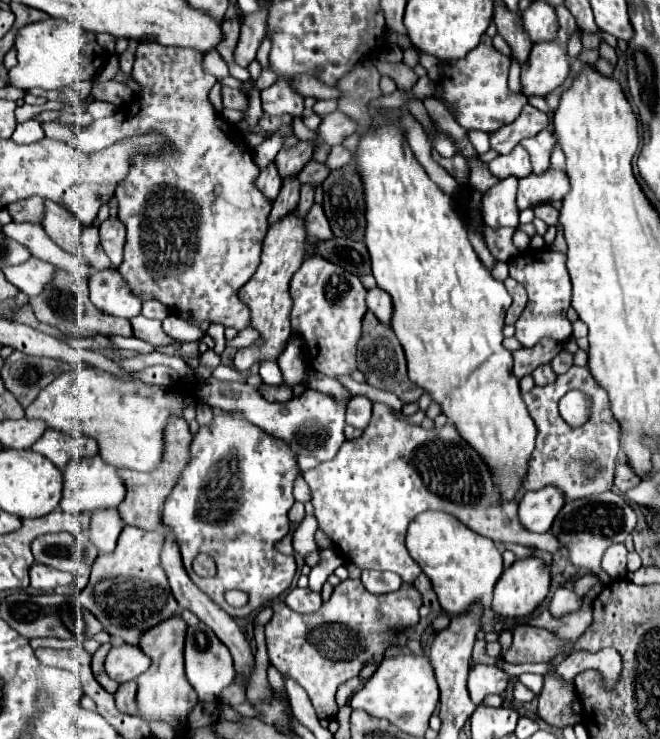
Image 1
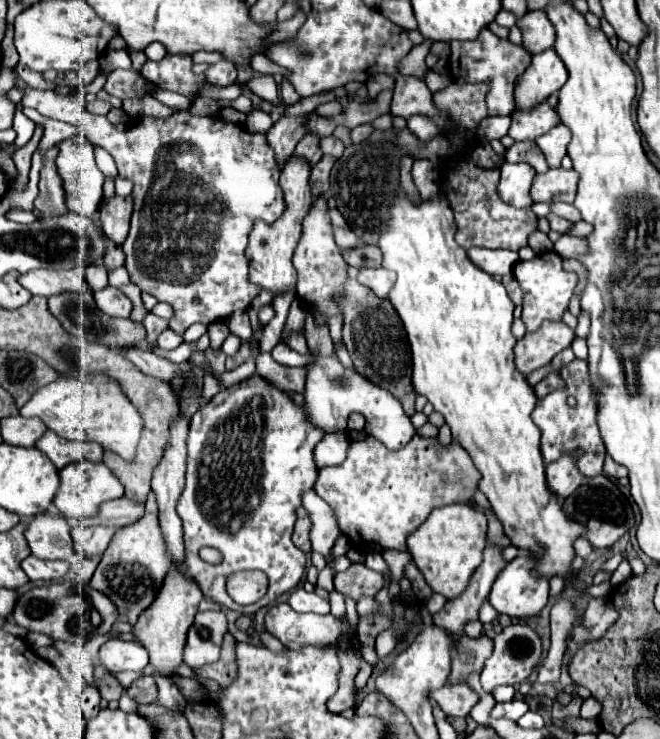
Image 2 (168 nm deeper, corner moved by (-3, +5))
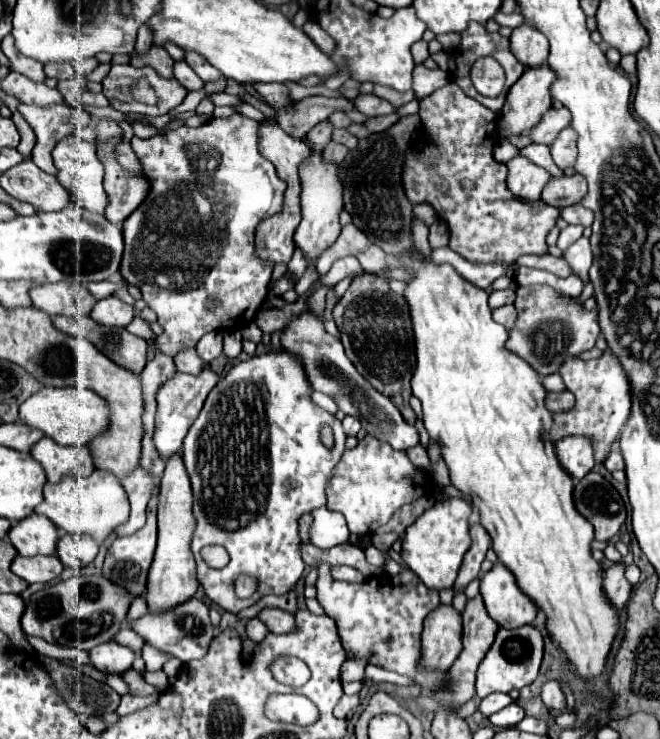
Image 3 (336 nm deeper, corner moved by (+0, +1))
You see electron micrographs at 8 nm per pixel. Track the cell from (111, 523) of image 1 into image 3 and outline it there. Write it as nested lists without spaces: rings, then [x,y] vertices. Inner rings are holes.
[[[61,533],[57,541],[55,555],[61,559],[65,567],[71,567],[75,571],[87,567],[99,551],[99,545],[89,535],[69,535]]]

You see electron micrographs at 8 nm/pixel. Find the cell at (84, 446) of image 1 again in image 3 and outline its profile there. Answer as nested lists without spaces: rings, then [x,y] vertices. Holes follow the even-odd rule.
[[[43,437],[39,443],[35,443],[31,449],[31,455],[45,469],[49,483],[57,483],[65,475],[87,477],[95,469],[87,447],[63,447],[51,441],[49,437]]]

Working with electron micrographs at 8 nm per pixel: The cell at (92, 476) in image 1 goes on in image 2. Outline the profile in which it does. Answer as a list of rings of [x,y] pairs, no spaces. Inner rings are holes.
[[[76,461],[76,463],[70,463],[70,465],[66,465],[64,469],[60,469],[60,489],[58,489],[56,497],[54,497],[54,505],[56,505],[56,509],[66,517],[66,520],[70,525],[72,535],[72,531],[74,531],[76,527],[84,527],[80,525],[77,526],[78,521],[88,519],[88,517],[96,515],[96,511],[98,511],[100,503],[104,503],[104,501],[108,501],[108,499],[118,499],[118,497],[122,497],[122,495],[124,495],[124,485],[114,477],[114,473],[112,473],[104,463]]]

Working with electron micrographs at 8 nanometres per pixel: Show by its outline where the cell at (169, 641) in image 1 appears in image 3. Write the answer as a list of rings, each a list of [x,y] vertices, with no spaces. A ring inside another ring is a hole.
[[[181,453],[171,457],[165,463],[165,471],[159,485],[159,541],[155,549],[155,559],[149,569],[147,579],[147,605],[151,613],[159,613],[163,609],[171,609],[177,603],[187,601],[197,591],[197,573],[195,573],[195,559],[191,553],[191,537],[195,529],[193,509],[193,493],[189,485],[189,475],[185,473],[185,465],[181,461]]]

